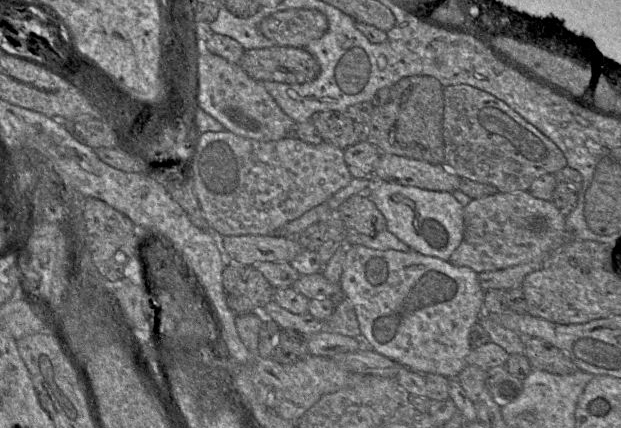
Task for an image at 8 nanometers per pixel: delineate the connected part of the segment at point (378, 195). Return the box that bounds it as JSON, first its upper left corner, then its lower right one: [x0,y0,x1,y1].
[368,180,464,261]

